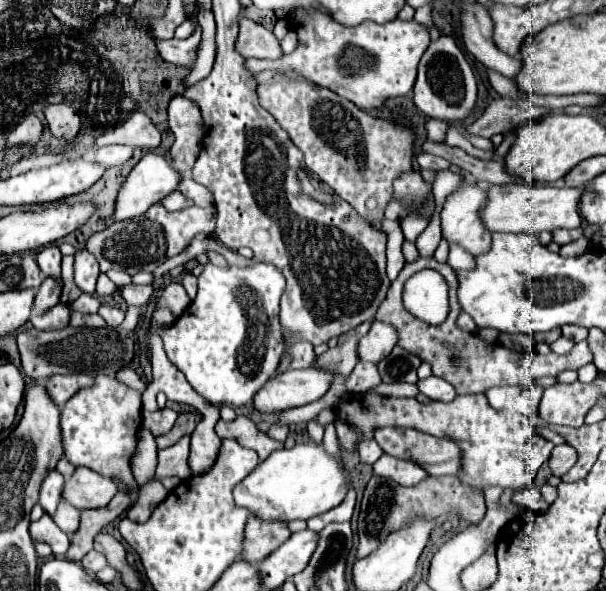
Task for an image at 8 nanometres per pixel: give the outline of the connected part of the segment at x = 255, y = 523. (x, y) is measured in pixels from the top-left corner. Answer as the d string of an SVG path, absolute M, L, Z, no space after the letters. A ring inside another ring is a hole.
M251 517L245 529L245 545L243 557L245 561L263 561L269 557L279 545L283 545L291 537L287 523L283 521L263 521L259 517Z

